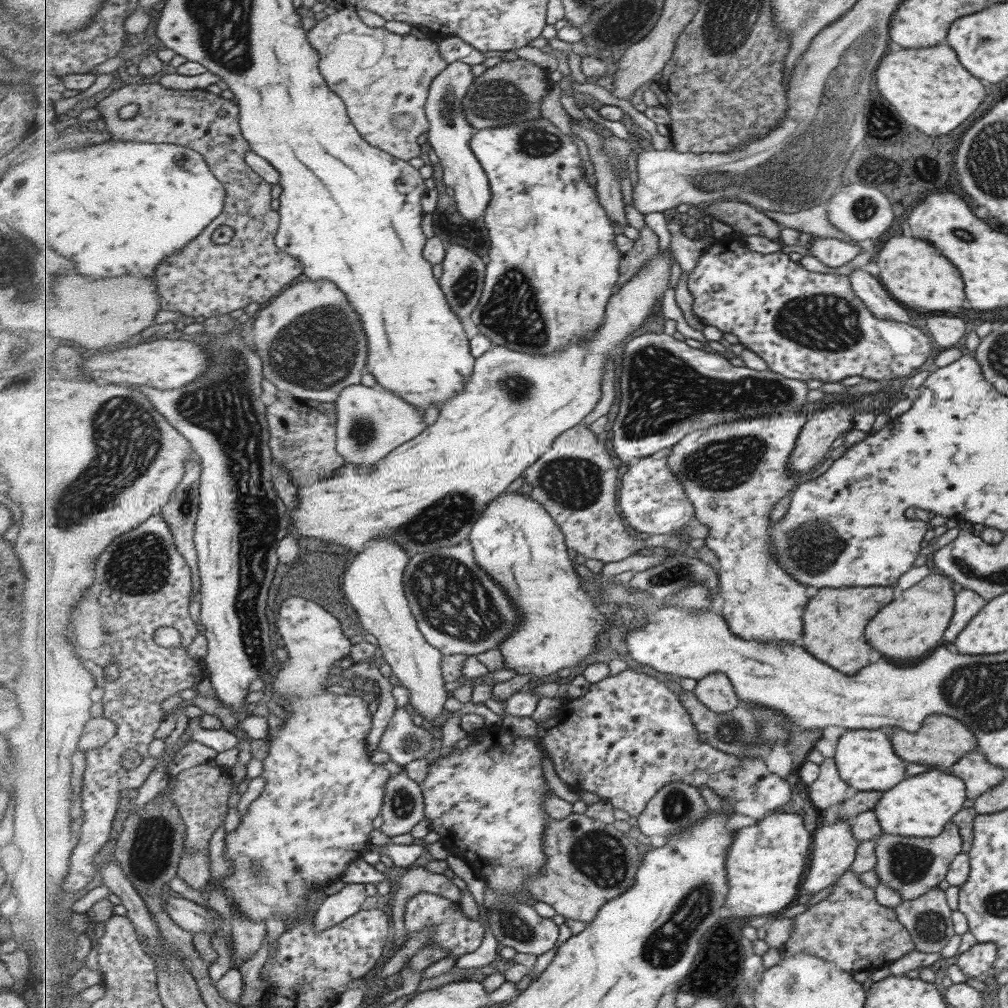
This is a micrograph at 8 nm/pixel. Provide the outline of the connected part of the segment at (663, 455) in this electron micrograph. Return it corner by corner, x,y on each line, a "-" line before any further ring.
670,450
641,458
628,465
620,491
620,508
633,530
651,534
669,534
693,523
696,516
694,502
687,496
683,482
669,466

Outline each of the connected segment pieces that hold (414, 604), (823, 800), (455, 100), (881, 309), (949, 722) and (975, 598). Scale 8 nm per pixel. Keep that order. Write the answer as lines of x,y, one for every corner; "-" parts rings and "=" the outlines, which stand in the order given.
470,541
462,542
457,546
447,547
435,553
425,553
411,557
406,568
405,589
410,607
418,619
419,630
423,636
438,648
444,656
454,654
476,655
487,650
498,648
511,633
514,633
522,616
516,604
510,600
510,594
495,582
482,566
478,566
475,559
475,547
=
823,757
818,767
817,778
807,785
807,794
812,806
821,814
828,805
843,802
848,785
841,780
831,757
=
455,60
431,83
426,102
426,115
430,119
430,131
427,134
427,140
438,156
439,163
443,166
443,181
451,188
456,198
458,213
466,220
485,218
494,196
488,174
470,145
477,129
466,117
463,104
466,94
475,81
476,77
473,76
471,64
=
855,269
847,275
850,286
875,318
887,319
897,322
911,323
914,315
902,304
895,304
889,298
880,281
864,270
=
933,714
931,718
923,720
923,726
915,732
905,732
893,727
893,730
885,729
885,732
892,744
893,752
907,763
915,763
918,765
928,765
947,770
952,764
957,762
967,751
971,752
976,749
976,738
971,734
970,730
963,728
961,722
957,722
955,718
947,718
947,716
939,716
=
956,587
955,612
943,632
943,640
953,640
959,634
970,618
986,603
986,600
972,590

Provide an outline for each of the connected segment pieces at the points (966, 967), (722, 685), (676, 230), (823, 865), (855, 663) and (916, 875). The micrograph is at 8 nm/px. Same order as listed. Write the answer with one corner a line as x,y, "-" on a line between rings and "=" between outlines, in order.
993,942
976,943
957,956
955,965
966,978
975,978
991,968
997,949
=
725,673
702,678
693,692
705,706
718,713
729,713
742,705
734,683
=
666,222
666,228
670,233
669,248
674,250
674,256
681,269
688,276
696,269
699,259
717,242
723,241
717,238
689,239
685,236
683,226
675,222
=
837,820
833,824
822,827
818,825
815,828
814,849
811,850
810,864
807,865
807,876
803,881
803,894
815,894
835,883
851,864
858,843
851,832
848,820
=
889,586
823,587
810,600
803,613
802,646
835,670
855,674
869,662
871,654
871,646
863,638
865,624
881,606
893,600
893,590
=
951,820
935,837
900,837
896,834
880,833
875,839
874,848
874,871
878,882
897,890
902,901
915,900
928,890
937,887
944,879
953,857
961,852
961,845
958,826

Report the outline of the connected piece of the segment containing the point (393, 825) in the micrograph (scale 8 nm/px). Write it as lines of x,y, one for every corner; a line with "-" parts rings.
403,769
398,775
391,777
386,784
385,802
382,806
384,823
380,830
388,837
409,834
426,817
425,811
425,797
420,783
411,780

